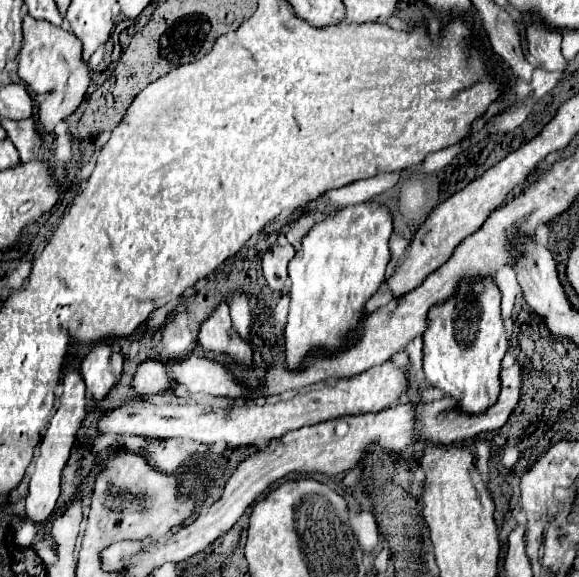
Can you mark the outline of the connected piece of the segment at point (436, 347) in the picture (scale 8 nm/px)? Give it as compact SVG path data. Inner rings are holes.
M491 281L483 283L463 283L459 287L459 293L445 301L443 305L437 305L429 313L429 327L423 333L423 371L427 381L451 397L455 401L455 409L465 415L481 415L491 405L497 403L499 391L501 391L501 361L509 347L509 339L503 329L501 321L501 295L499 289Z

